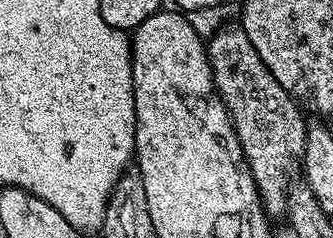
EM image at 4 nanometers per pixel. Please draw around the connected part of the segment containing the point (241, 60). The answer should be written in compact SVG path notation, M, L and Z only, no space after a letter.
M225 26L210 36L208 51L214 74L214 84L217 85L218 92L222 95L226 109L230 111L230 120L234 124L242 153L258 187L266 215L271 218L285 217L287 215L287 197L292 189L290 179L297 172L299 175L300 165L307 154L306 129L308 120L302 117L302 112L298 109L299 101L291 93L286 92L284 86L280 86L280 82L276 82L276 78L272 76L272 70L268 70L268 66L264 64L260 54L256 54L256 46L252 46L252 42L248 42L248 34L244 34L244 30L240 26L234 26L234 28Z

